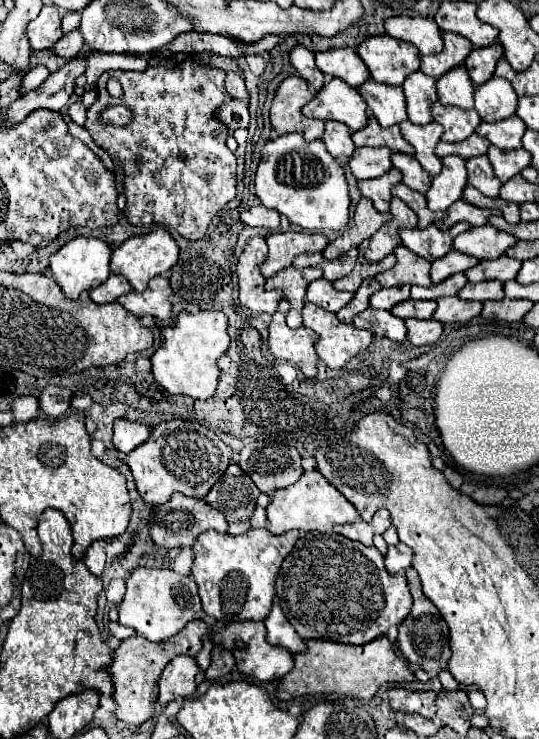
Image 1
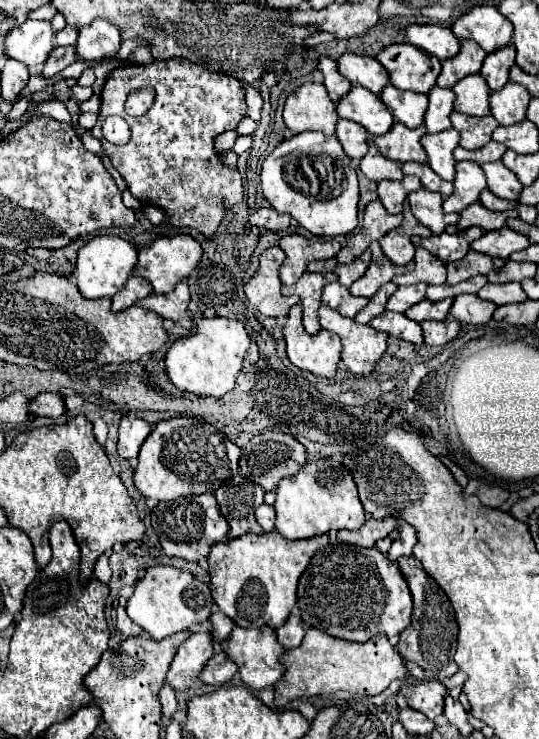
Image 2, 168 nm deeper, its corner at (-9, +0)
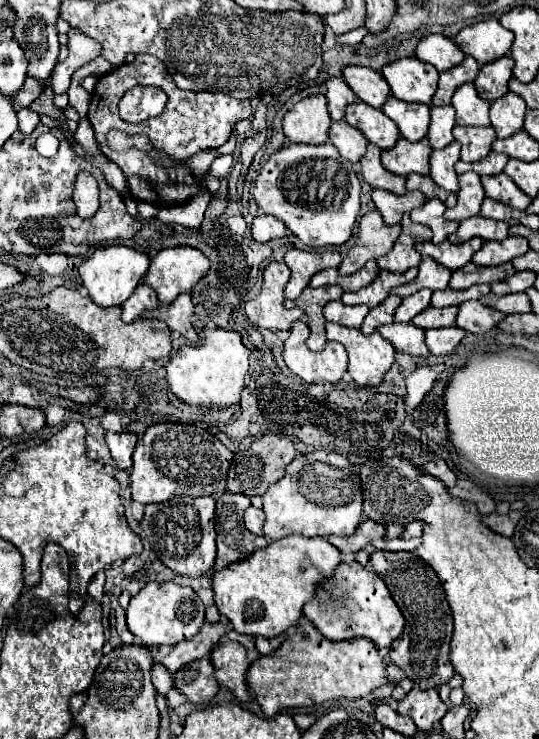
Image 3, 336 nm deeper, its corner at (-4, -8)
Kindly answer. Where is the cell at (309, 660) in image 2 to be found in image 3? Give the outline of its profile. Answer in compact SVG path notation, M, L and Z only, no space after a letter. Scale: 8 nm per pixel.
M303 622L297 626L297 634L289 636L275 654L261 656L253 662L247 670L247 678L263 714L271 718L281 708L313 706L337 698L363 698L389 682L385 668L383 656L369 638L331 642L321 638L313 624Z

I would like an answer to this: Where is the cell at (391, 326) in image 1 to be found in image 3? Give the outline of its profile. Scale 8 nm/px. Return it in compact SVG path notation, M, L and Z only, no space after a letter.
M385 324L379 326L377 332L389 340L395 350L405 352L409 356L429 356L429 350L425 346L425 334L421 328L415 328L413 324Z

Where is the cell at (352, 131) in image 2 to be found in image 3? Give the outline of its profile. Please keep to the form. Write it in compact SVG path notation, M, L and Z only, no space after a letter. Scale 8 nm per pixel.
M345 120L331 124L329 140L339 150L339 154L343 158L347 158L349 162L353 162L353 164L359 162L361 156L365 154L367 138L357 128L351 128Z

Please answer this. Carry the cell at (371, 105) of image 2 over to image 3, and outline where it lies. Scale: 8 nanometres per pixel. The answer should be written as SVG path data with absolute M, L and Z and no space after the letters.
M353 102L345 110L345 120L361 130L365 138L373 144L377 144L381 150L389 150L397 138L399 138L399 128L391 118L387 118L381 110L365 104L365 102Z

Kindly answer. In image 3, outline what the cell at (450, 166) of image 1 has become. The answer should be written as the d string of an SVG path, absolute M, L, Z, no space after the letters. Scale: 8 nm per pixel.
M475 172L459 174L457 204L445 212L445 220L465 220L479 214L479 206L485 198L483 184Z

